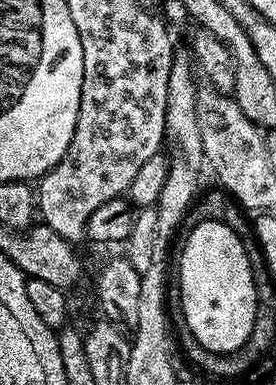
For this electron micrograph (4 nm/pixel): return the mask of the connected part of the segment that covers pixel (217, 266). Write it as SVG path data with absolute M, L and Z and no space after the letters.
M218 221L200 222L193 231L187 232L188 240L184 243L184 252L180 255L180 311L184 314L184 323L188 326L187 334L191 338L199 341L207 350L212 350L218 354L228 354L231 351L237 351L241 345L250 337L254 329L255 307L256 307L256 280L253 278L248 254L244 248L244 242L236 236L234 229L230 229L225 223Z

